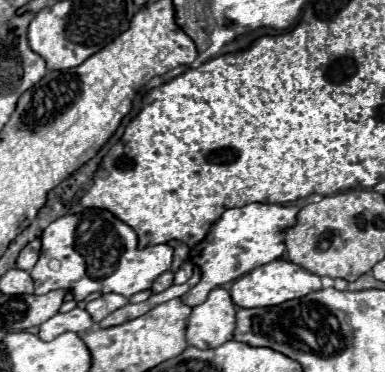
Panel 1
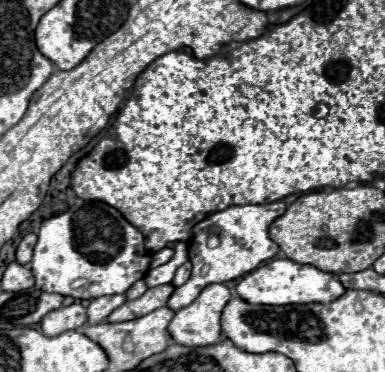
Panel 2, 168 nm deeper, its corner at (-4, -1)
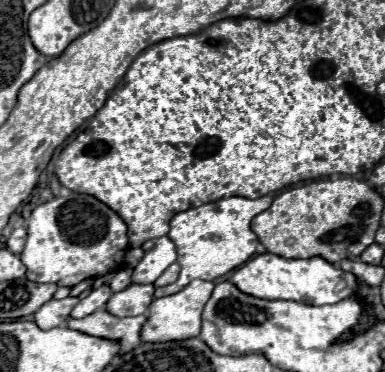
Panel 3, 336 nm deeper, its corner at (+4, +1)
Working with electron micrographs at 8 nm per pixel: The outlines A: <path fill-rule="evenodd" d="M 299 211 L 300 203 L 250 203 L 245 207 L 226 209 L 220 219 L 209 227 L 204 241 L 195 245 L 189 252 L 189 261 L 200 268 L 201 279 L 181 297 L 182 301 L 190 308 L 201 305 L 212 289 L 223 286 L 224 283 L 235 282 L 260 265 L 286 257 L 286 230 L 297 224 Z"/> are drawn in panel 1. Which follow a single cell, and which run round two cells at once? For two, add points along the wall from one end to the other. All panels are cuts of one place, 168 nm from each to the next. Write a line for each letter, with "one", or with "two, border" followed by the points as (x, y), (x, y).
A: one

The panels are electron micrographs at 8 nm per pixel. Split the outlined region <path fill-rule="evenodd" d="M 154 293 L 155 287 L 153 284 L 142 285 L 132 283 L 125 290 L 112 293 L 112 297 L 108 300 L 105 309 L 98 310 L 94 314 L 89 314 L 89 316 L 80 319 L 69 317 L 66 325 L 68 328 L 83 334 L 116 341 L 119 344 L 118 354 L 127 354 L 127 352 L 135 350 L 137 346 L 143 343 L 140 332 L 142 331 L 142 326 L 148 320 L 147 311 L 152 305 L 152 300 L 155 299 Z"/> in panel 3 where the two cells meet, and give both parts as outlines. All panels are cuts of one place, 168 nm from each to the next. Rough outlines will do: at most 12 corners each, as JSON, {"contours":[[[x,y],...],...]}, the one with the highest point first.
{"contours":[[[153,284],[112,293],[105,310],[116,317],[147,315]],[[102,309],[66,325],[116,341],[124,355],[143,343],[144,314],[116,317]]]}

